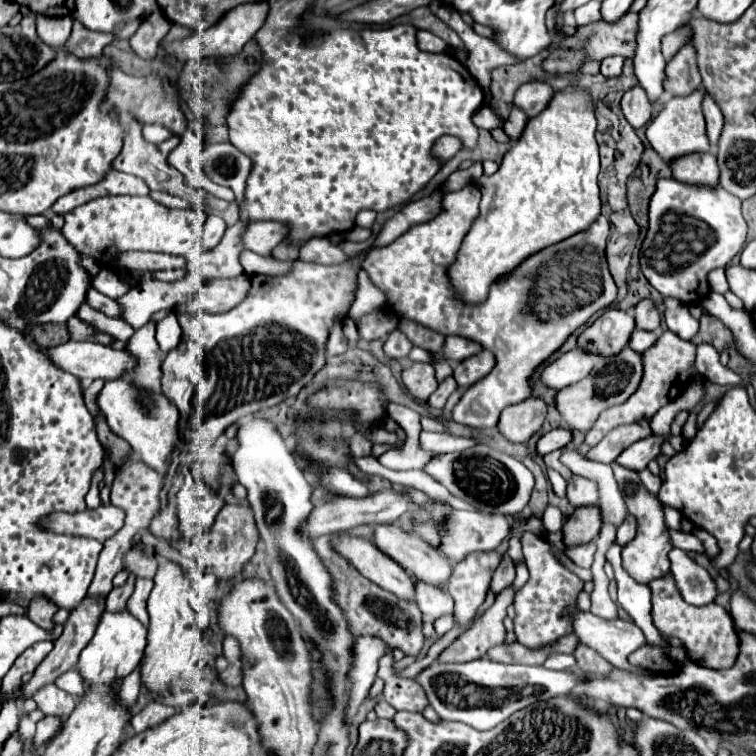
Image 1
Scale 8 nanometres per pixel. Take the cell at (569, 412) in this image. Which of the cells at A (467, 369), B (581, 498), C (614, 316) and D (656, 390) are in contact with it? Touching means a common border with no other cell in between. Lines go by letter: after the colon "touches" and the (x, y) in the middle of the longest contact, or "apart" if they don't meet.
A: apart
B: apart
C: touches (614, 354)
D: touches (622, 402)

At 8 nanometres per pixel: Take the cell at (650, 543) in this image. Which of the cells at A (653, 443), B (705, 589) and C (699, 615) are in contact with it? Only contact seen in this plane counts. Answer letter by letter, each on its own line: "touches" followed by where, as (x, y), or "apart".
A: touches (626, 468)
B: touches (669, 559)
C: touches (659, 577)

